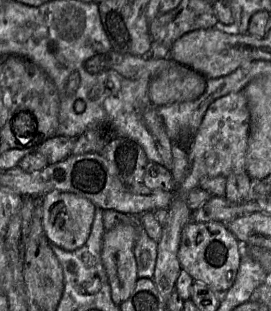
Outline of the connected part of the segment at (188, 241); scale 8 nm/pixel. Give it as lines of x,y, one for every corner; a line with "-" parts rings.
189,221
182,229
178,248
178,260
194,281
201,281
219,293
227,292
235,283
242,258
242,244
219,221

